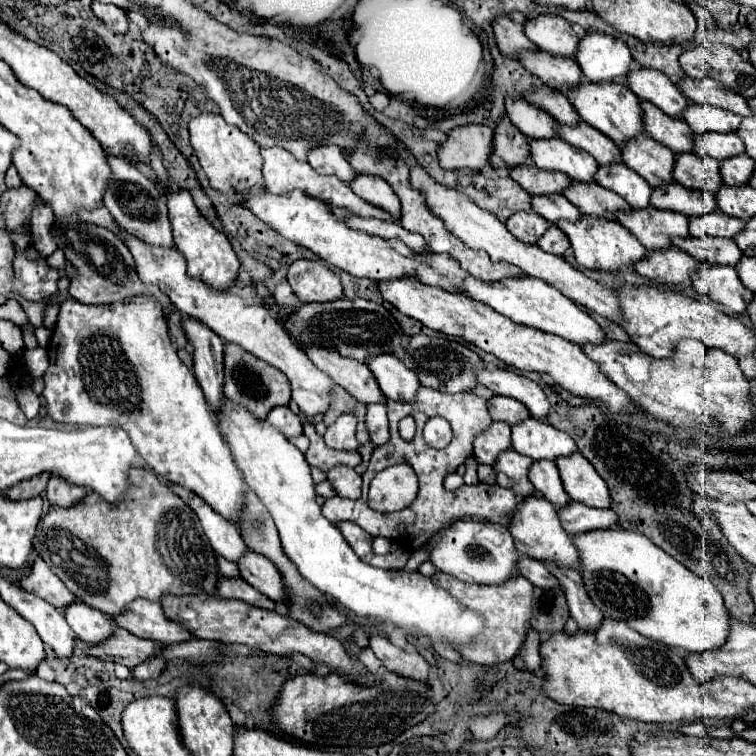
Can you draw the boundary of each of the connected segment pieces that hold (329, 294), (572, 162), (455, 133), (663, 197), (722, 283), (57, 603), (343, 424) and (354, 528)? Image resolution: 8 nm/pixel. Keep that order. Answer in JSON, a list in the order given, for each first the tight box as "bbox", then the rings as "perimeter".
[{"bbox":[287,259,343,303],"perimeter":[[[309,259],[293,261],[287,273],[293,293],[303,303],[327,303],[343,297],[339,277],[325,265]]]},{"bbox":[531,139,597,183],"perimeter":[[[531,139],[533,163],[543,171],[565,173],[571,181],[593,183],[597,173],[597,161],[577,147],[569,147],[563,139]]]},{"bbox":[439,125,493,173],"perimeter":[[[465,125],[451,131],[447,143],[439,147],[443,169],[469,169],[479,173],[489,165],[493,153],[493,129],[487,125]]]},{"bbox":[653,183,717,217],"perimeter":[[[673,183],[673,187],[665,187],[665,191],[653,189],[653,207],[685,217],[701,217],[717,211],[717,199],[709,191],[685,191],[685,187]]]},{"bbox":[693,263,753,313],"perimeter":[[[699,263],[693,287],[713,303],[721,303],[735,313],[743,313],[753,301],[753,293],[741,283],[733,267],[705,267],[705,263]]]},{"bbox":[21,557,75,609],"perimeter":[[[41,557],[35,559],[31,573],[21,579],[21,587],[25,587],[27,593],[33,593],[45,599],[57,609],[63,609],[75,603],[75,597],[71,595],[71,591],[57,579],[57,575],[49,569],[49,565],[41,561]]]},{"bbox":[325,413,359,451],"perimeter":[[[347,413],[339,415],[337,421],[327,427],[325,433],[327,447],[337,451],[357,451],[359,443],[355,439],[355,425],[357,425],[355,415],[347,415]]]},{"bbox":[337,521,373,557],"perimeter":[[[345,521],[345,523],[339,523],[337,527],[341,529],[343,537],[347,539],[347,543],[351,545],[351,549],[353,549],[359,557],[367,557],[367,555],[371,555],[373,537],[367,535],[357,523],[349,523],[349,521]]]}]

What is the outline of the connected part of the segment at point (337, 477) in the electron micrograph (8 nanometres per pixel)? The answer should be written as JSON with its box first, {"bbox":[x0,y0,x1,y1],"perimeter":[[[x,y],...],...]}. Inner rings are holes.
{"bbox":[327,467,361,499],"perimeter":[[[335,467],[327,473],[327,481],[335,489],[339,497],[359,499],[361,497],[361,475],[357,475],[351,467]]]}

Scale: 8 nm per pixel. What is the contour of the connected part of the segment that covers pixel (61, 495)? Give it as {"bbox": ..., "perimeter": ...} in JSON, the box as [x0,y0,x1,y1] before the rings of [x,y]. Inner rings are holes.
{"bbox":[47,477,85,507],"perimeter":[[[51,477],[47,485],[47,499],[53,507],[73,507],[85,497],[85,487],[67,487],[67,483],[61,483],[61,479]]]}

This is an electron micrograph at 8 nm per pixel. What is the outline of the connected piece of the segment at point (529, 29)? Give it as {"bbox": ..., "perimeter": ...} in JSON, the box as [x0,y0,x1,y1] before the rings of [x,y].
{"bbox":[525,15,581,59],"perimeter":[[[541,15],[527,21],[525,35],[529,35],[529,39],[533,39],[541,51],[563,59],[575,59],[581,39],[565,19],[555,15]]]}

